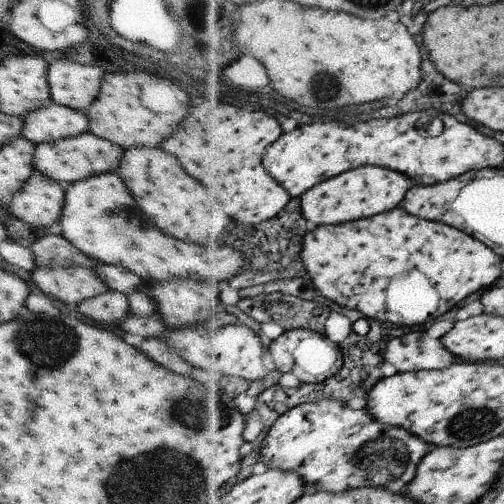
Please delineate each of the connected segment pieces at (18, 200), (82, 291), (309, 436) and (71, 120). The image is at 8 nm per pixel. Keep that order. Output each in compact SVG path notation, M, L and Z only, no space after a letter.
M34 172L10 198L9 210L30 228L48 228L59 220L65 203L65 185Z
M37 267L29 278L42 294L66 304L79 305L109 290L97 272L88 267Z
M332 396L315 403L304 403L283 414L267 436L261 438L260 446L260 455L268 470L282 469L302 475L308 495L319 492L342 494L350 489L367 486L385 487L393 493L406 495L411 482L419 473L419 466L437 447L408 429L381 423L368 408L353 410L346 402Z
M54 102L31 112L23 121L21 135L35 145L75 137L89 130L86 114Z

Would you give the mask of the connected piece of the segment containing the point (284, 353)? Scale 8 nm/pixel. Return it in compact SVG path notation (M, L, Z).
M294 329L286 331L284 336L270 345L278 368L282 372L292 372L302 383L321 383L330 380L344 368L344 350L340 343L335 343L327 334L312 329Z

